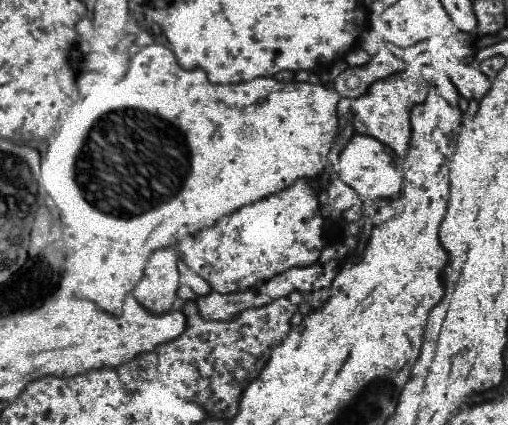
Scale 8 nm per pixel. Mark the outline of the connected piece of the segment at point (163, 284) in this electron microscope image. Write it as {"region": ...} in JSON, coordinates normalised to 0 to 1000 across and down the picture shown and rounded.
{"region":[[[327,581],[315,591],[303,591],[287,619],[283,633],[283,652],[276,656],[276,666],[264,675],[264,699],[272,704],[272,713],[287,727],[295,727],[299,736],[331,736],[343,727],[346,704],[350,704],[350,675],[354,675],[354,642],[350,642],[350,600],[343,581]]]}

